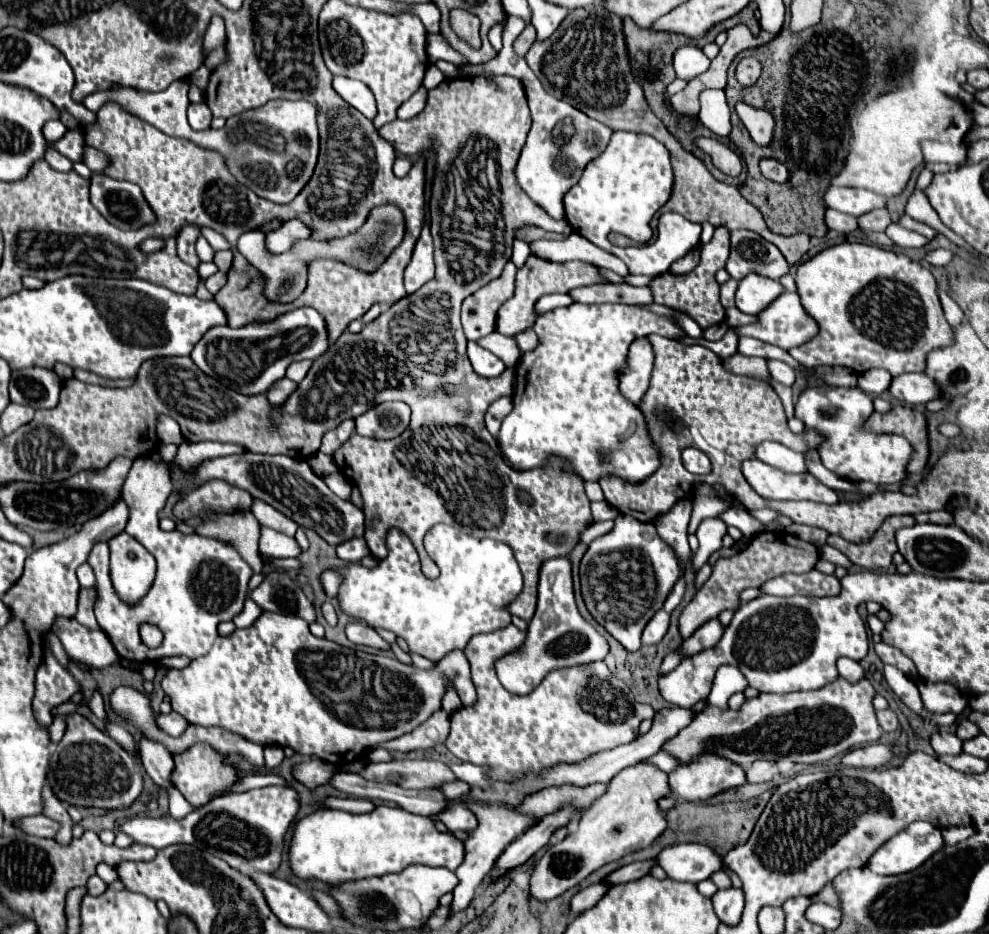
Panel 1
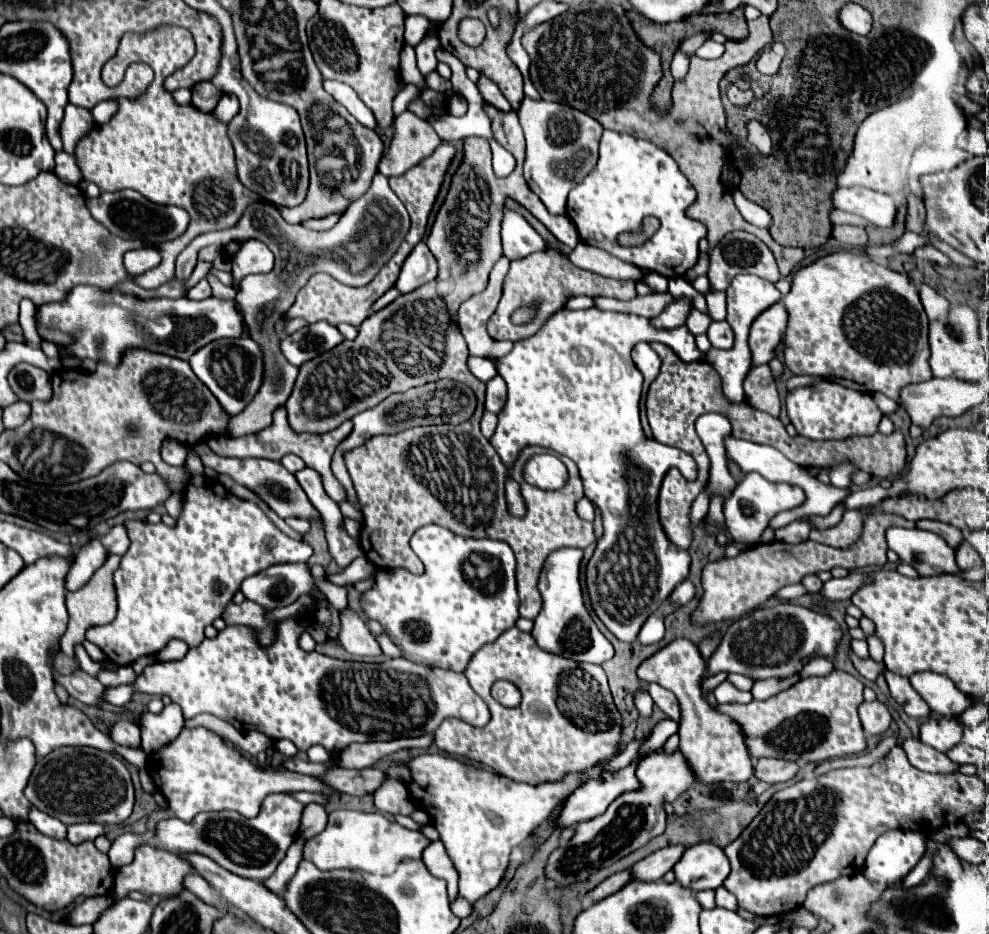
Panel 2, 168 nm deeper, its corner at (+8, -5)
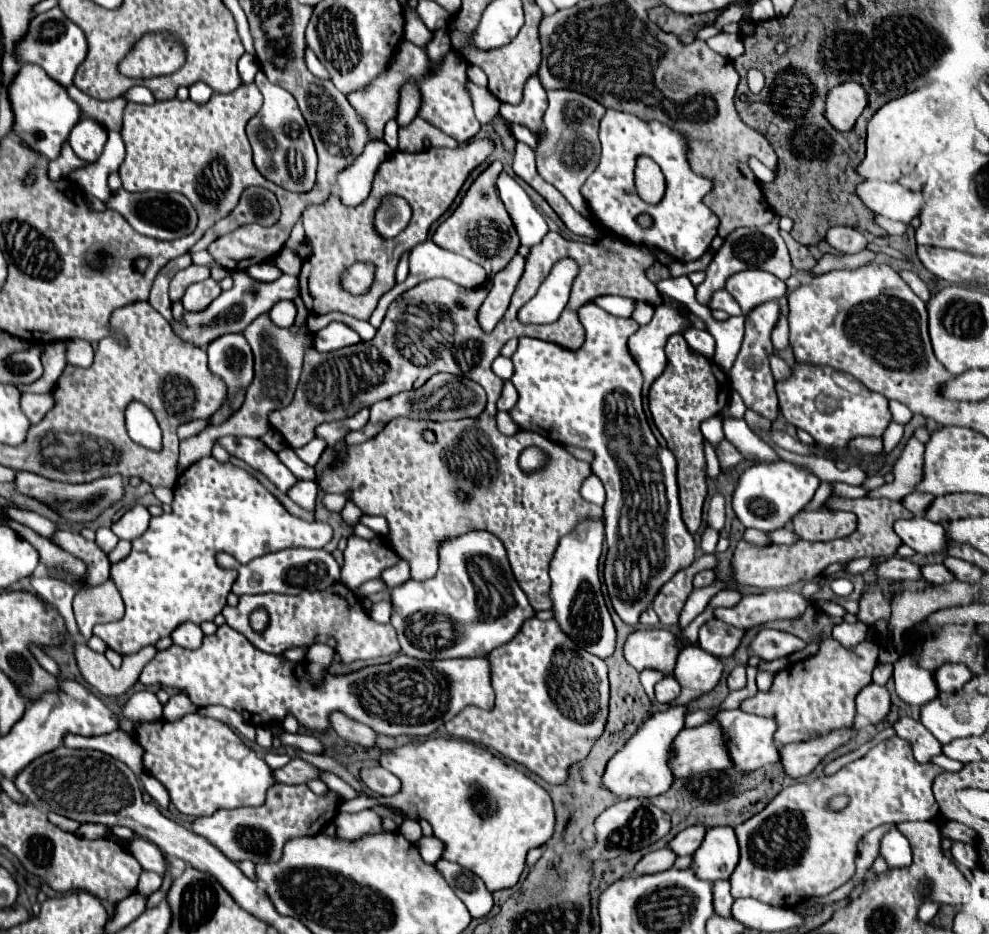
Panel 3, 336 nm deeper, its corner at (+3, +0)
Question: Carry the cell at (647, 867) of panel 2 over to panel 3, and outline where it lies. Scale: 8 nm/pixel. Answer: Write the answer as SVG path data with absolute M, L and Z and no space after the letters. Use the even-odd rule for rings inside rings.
M691 826L691 828L685 828L683 832L679 832L671 842L669 842L669 848L677 854L677 856L691 856L703 842L703 836L705 836L705 828L703 826Z

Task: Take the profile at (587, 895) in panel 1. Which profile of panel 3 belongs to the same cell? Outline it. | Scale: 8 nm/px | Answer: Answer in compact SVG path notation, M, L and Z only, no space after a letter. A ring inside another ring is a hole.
M665 846L665 848L661 848L661 850L655 850L655 852L649 852L649 854L645 854L639 862L637 862L637 866L635 866L635 874L657 874L657 872L665 872L665 870L669 870L671 866L673 866L673 862L675 862L675 854Z

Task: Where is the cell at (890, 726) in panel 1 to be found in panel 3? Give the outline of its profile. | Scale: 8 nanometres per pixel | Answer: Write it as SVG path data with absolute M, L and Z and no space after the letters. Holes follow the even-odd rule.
M869 684L869 686L865 686L865 690L859 692L857 712L861 716L865 716L871 724L883 722L887 718L889 710L891 710L891 702L889 702L889 692L885 686Z

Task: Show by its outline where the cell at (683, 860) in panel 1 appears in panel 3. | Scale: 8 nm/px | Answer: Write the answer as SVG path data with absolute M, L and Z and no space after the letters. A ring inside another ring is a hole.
M717 826L707 830L701 848L693 854L691 870L697 874L699 880L729 880L737 862L739 846L733 828Z

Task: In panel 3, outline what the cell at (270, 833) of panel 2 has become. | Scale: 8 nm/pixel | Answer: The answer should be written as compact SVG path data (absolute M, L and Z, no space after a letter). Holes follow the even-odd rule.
M277 784L269 788L269 794L263 806L217 810L211 816L195 818L191 822L191 830L203 836L205 840L209 840L213 846L217 846L233 862L243 862L243 860L253 860L255 864L269 862L269 860L279 862L283 856L285 842L321 832L321 828L329 824L335 814L337 814L335 792L329 792L329 796L315 796L307 788L307 784L297 784L297 786ZM307 822L309 822L309 830L307 830ZM317 822L319 822L319 828L317 828Z

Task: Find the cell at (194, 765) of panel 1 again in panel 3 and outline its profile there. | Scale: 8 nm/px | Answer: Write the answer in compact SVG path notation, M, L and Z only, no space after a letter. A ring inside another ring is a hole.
M189 714L177 722L133 724L121 716L121 728L133 730L141 738L141 746L145 746L145 772L169 790L173 806L187 816L207 816L219 808L261 806L267 790L277 784L269 764L219 720Z

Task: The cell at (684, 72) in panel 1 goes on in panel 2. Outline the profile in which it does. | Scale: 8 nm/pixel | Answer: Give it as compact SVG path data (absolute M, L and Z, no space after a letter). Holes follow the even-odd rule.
M700 31L700 33L696 33L696 35L692 35L692 37L688 37L682 45L680 45L680 49L684 49L686 53L690 53L690 55L694 55L696 53L696 49L706 41L706 39L710 39L712 37L712 33L710 31Z

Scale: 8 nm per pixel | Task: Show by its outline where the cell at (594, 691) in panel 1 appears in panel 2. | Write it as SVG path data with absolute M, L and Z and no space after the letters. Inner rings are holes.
M512 627L494 643L484 645L470 659L464 673L472 689L490 707L492 719L482 729L460 719L442 721L436 729L434 743L448 755L468 757L514 781L540 785L588 769L618 749L622 733L620 713L614 707L606 673L600 665L576 663L562 655L542 651L536 647L532 633ZM500 679L520 689L522 701L518 707L508 709L492 699L492 685Z

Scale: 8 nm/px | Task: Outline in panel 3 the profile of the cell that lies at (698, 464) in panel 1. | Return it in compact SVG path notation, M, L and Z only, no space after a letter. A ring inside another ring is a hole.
M593 302L579 308L579 320L585 328L585 344L578 350L569 350L539 338L519 338L519 346L511 356L515 366L511 382L519 392L519 400L509 414L519 430L547 434L547 438L553 442L593 452L595 458L591 462L591 470L603 482L607 492L607 500L603 504L605 540L609 546L603 570L605 586L619 618L629 626L637 626L643 610L653 604L655 596L673 578L673 574L687 568L695 560L695 540L681 520L675 482L675 456L671 450L659 446L643 412L643 374L627 348L627 340L631 334L635 334L639 324L633 318L613 316Z

